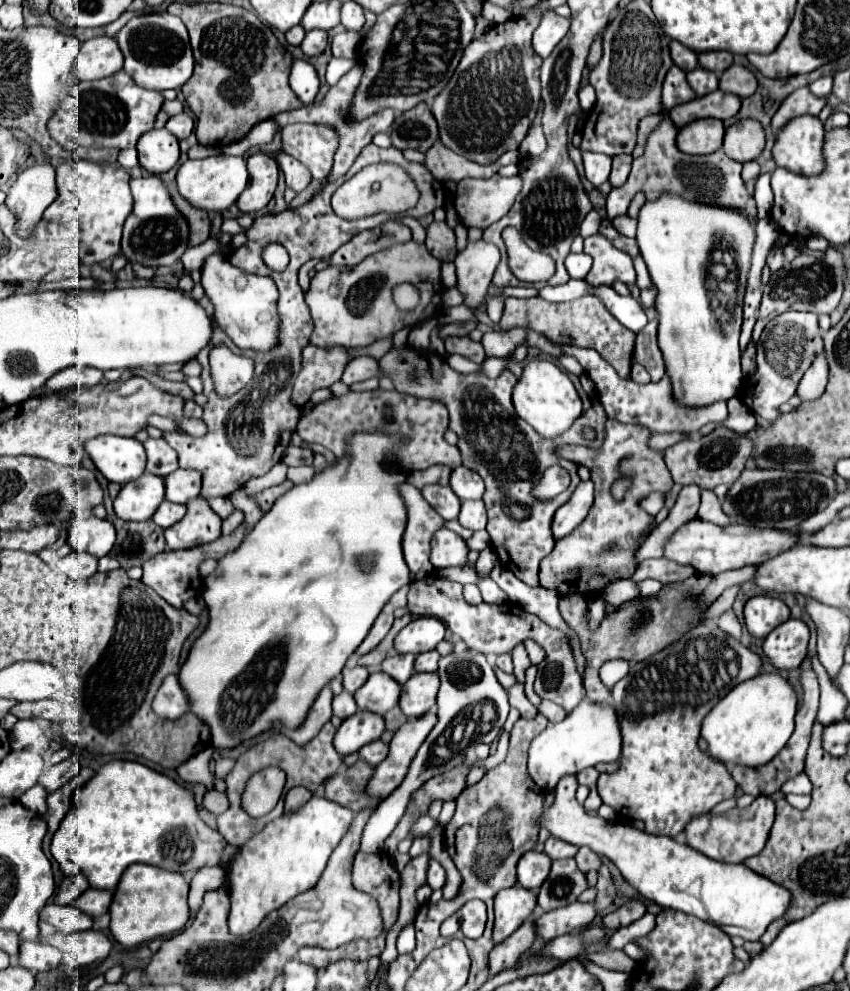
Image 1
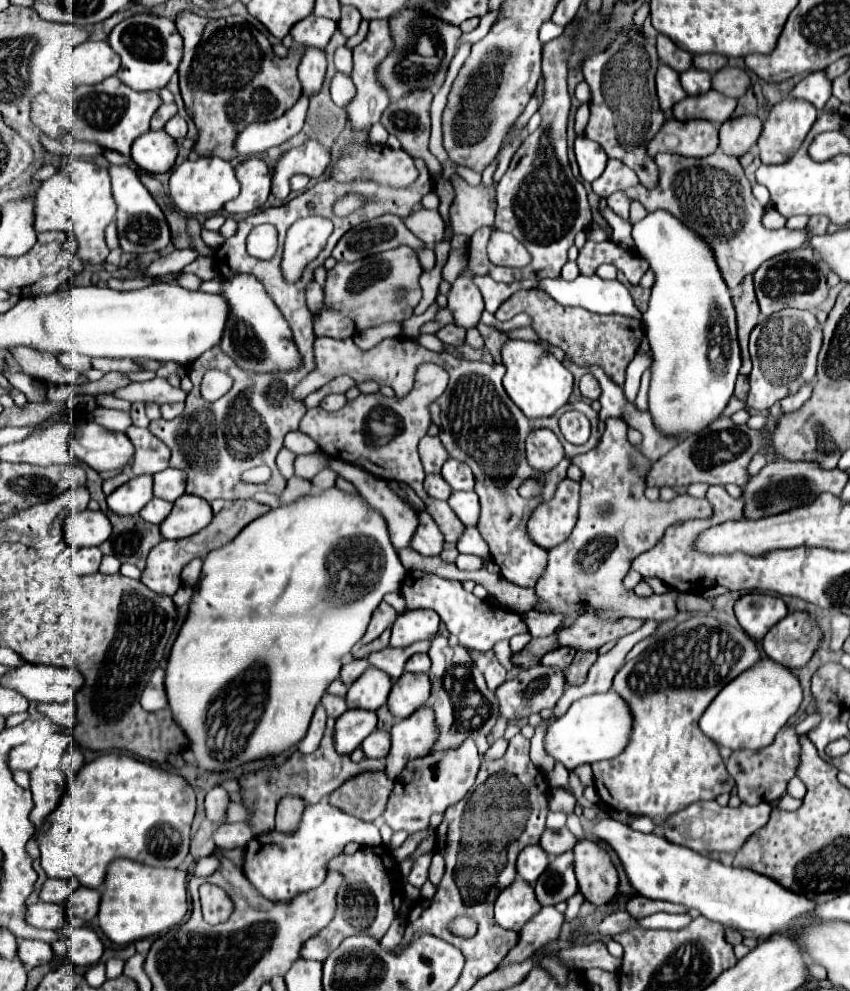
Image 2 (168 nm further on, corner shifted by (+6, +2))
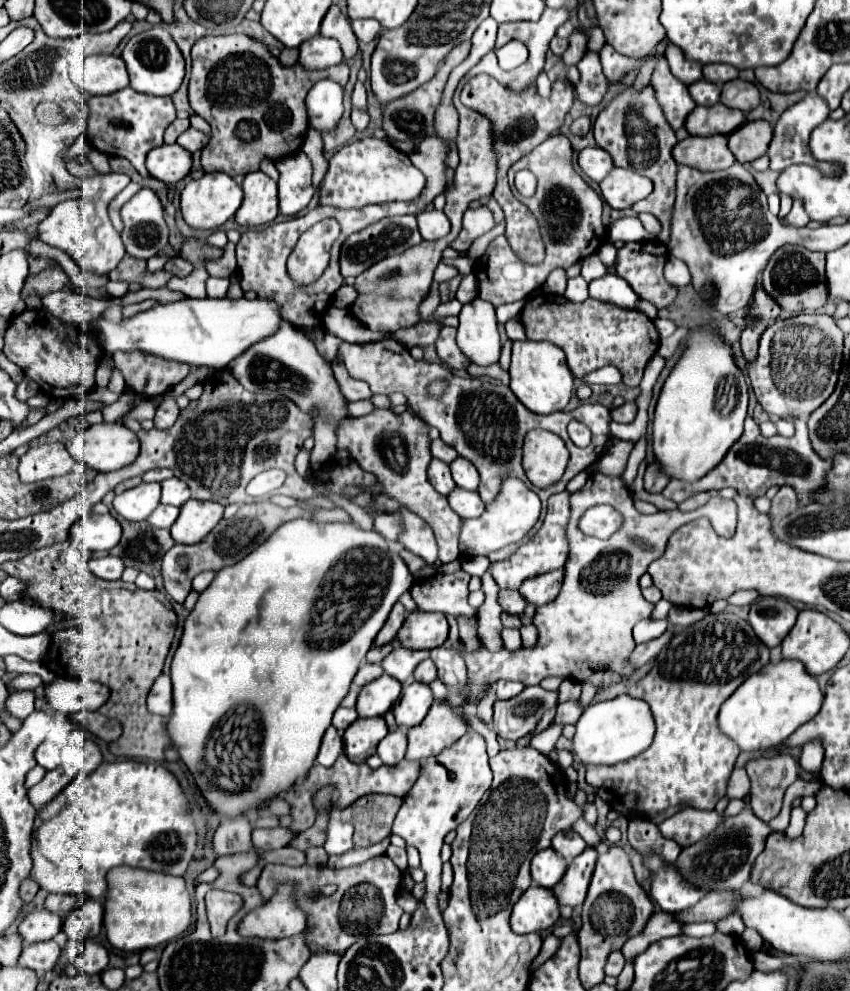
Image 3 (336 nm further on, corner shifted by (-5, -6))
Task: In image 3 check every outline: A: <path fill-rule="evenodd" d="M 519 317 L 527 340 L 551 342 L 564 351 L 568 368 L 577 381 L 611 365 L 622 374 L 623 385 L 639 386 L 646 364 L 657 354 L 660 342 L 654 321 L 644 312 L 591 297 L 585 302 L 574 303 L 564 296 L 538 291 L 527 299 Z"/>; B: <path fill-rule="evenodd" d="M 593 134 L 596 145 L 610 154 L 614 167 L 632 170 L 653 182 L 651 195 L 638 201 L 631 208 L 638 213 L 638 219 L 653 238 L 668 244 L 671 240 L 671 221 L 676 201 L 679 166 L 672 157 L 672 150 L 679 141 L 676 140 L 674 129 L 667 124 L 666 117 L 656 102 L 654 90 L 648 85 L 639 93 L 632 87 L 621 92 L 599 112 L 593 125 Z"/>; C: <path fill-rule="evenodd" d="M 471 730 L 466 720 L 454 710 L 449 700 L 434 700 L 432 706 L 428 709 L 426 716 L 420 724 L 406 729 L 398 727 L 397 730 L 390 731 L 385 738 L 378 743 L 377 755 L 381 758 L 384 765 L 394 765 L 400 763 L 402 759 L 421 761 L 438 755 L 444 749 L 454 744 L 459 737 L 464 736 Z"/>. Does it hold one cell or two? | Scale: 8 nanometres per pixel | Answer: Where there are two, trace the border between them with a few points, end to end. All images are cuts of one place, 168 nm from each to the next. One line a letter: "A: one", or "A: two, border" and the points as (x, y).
A: one
B: two, border (638, 213), (651, 213), (660, 223), (658, 237)
C: two, border (407, 729), (406, 744), (405, 758)

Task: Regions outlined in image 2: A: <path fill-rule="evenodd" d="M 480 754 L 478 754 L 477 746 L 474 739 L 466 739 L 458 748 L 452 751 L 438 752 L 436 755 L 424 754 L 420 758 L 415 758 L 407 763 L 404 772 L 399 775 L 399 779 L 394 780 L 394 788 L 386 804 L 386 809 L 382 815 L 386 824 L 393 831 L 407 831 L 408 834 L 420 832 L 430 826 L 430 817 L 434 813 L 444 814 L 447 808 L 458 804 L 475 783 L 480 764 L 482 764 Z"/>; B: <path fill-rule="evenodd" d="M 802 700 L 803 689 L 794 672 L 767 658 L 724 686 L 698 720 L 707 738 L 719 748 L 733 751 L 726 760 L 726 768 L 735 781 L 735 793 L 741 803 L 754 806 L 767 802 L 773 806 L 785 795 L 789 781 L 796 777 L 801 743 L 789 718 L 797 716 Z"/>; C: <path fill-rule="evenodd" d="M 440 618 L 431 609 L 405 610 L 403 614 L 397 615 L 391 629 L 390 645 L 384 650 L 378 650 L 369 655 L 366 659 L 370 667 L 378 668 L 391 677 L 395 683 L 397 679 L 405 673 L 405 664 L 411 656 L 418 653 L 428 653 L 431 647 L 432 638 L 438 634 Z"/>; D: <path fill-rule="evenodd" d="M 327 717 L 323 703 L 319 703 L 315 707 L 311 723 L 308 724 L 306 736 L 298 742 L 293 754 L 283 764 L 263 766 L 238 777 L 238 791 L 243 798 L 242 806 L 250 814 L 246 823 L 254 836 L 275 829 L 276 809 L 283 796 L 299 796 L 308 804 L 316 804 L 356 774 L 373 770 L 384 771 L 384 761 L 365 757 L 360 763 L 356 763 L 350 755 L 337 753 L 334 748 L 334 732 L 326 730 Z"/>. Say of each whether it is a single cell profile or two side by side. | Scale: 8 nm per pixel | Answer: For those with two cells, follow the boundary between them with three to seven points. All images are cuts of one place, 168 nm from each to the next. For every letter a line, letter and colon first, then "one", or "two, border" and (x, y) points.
A: one
B: two, border (790, 723), (764, 747), (757, 750), (739, 748), (733, 751)
C: two, border (429, 640), (419, 640), (404, 647), (389, 645)
D: two, border (326, 730), (318, 746), (310, 753), (302, 753), (296, 749)

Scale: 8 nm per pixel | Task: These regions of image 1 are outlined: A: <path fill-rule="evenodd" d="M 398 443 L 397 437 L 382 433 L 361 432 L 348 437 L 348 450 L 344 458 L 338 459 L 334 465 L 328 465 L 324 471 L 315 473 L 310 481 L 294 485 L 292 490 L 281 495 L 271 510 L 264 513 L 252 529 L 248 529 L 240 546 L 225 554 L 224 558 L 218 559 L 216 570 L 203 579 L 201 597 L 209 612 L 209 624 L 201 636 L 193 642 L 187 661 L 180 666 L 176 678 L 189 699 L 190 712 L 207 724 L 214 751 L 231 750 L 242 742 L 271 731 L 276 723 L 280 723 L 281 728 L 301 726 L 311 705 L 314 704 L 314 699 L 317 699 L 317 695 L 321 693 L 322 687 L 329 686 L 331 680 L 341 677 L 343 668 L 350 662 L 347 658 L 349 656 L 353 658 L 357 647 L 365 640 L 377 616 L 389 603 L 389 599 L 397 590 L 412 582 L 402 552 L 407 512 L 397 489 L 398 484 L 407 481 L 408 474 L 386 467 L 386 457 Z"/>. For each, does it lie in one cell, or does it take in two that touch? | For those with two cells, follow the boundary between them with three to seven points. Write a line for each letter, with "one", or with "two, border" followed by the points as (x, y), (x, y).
A: one

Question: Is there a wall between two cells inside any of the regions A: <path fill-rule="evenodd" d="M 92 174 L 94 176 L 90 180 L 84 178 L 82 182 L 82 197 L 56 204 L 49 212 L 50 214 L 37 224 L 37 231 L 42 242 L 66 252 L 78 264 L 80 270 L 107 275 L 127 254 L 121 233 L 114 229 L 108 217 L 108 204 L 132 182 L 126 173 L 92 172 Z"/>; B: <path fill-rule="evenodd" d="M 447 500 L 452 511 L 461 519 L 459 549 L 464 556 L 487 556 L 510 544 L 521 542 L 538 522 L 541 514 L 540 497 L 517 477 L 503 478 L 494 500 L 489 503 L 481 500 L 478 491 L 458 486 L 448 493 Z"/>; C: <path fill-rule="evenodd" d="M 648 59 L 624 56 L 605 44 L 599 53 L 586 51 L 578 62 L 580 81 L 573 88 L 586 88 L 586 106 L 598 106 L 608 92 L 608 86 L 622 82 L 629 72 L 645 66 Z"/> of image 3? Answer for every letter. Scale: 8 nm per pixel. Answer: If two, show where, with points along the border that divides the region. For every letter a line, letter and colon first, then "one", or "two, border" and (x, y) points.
A: one
B: two, border (485, 503), (479, 515), (461, 519)
C: two, border (599, 53), (598, 57), (603, 74), (609, 81)

